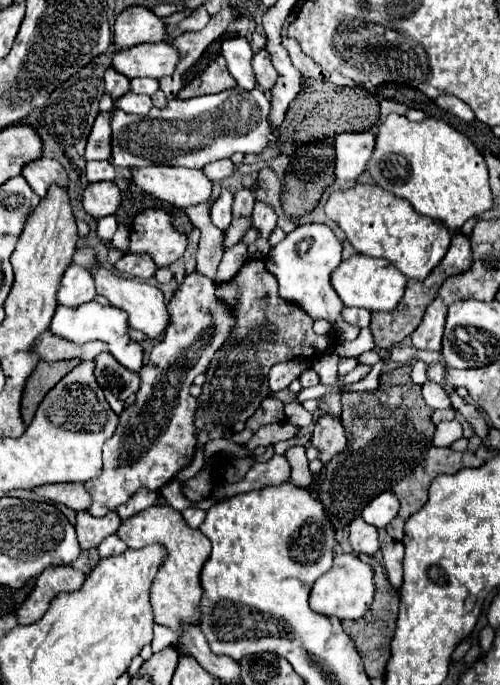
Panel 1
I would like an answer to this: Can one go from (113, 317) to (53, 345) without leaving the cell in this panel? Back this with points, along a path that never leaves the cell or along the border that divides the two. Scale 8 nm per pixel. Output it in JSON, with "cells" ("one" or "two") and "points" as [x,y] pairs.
{"cells":"two","points":[[49,331],[80,345],[94,341],[105,342],[105,344],[108,344],[108,351]]}

